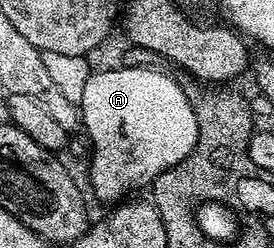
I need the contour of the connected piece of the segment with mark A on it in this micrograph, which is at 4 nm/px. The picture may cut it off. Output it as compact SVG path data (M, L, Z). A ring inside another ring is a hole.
M121 66L106 68L103 72L91 71L84 86L84 98L80 102L82 128L90 137L94 151L88 162L90 184L97 198L116 204L128 194L144 185L146 187L160 173L178 165L192 154L198 141L198 123L194 107L186 97L186 88L178 85L170 76L157 72L154 66L128 69Z

